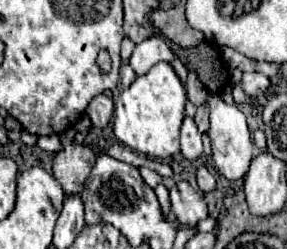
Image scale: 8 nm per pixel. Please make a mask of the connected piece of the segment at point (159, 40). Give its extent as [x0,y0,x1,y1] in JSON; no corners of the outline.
[130,35,174,75]

